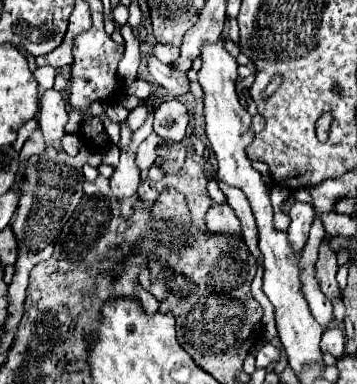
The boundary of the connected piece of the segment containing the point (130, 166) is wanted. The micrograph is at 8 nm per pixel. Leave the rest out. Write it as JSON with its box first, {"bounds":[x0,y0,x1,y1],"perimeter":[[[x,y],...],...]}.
{"bounds":[110,95,156,199],"perimeter":[[[150,95],[142,101],[142,105],[148,109],[148,117],[144,121],[144,125],[140,129],[136,129],[132,133],[132,139],[128,143],[128,147],[122,149],[120,155],[120,163],[114,169],[114,175],[110,177],[110,187],[112,193],[118,199],[126,199],[132,197],[140,185],[140,169],[136,167],[136,149],[138,145],[152,133],[152,115],[154,115],[154,103],[156,103],[156,95]]]}

